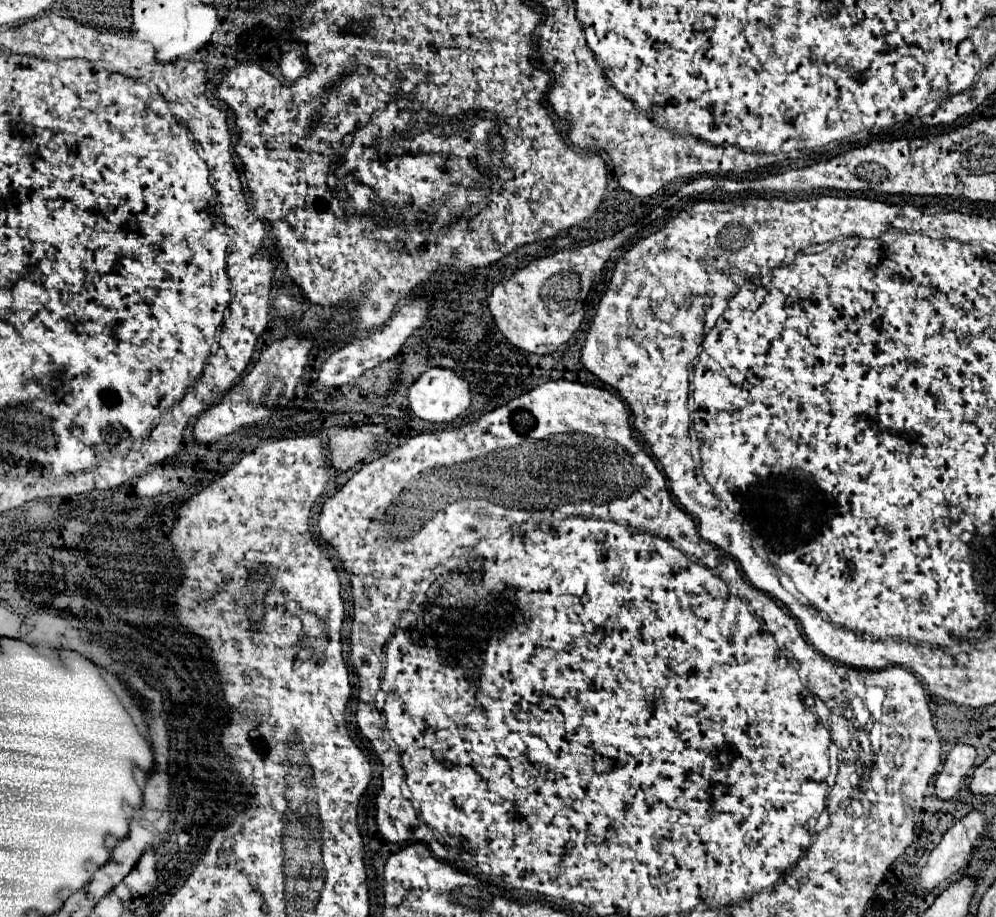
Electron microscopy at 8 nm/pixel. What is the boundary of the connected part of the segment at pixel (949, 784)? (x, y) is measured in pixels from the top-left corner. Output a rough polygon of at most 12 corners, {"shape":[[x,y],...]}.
{"shape":[[969,744],[951,748],[935,780],[939,798],[953,798],[975,764]]}

